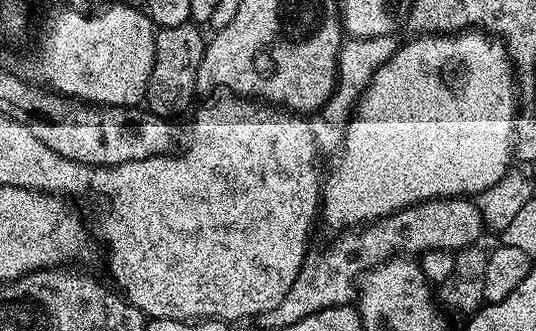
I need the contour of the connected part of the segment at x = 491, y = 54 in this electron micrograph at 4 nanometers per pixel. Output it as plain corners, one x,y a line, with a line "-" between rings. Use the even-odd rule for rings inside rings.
473,28
455,34
421,34
412,36
408,43
401,45
392,59
373,76
372,82
364,89
364,94
350,119
343,127
344,147
340,150
340,159
336,162
336,171
327,175
322,186
322,222
335,232
360,228
374,223
380,218
396,214
413,203
424,203
432,199
463,198
477,196
488,188
494,188
503,177
510,173
516,149
516,120
518,117
518,79
508,56
508,48
493,36
479,28

